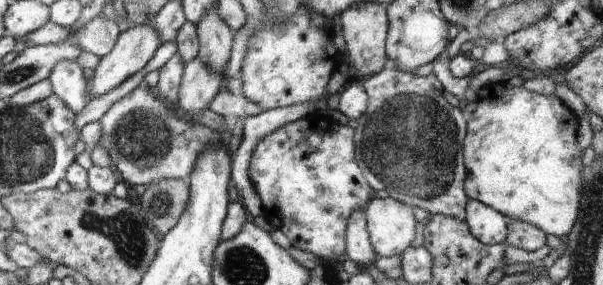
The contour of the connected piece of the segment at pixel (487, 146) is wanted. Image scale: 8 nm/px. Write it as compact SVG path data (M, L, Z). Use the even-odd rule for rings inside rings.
M507 86L507 99L503 100L495 88L483 88L477 100L479 106L472 113L463 146L464 166L469 172L465 190L471 199L493 207L508 218L530 223L546 235L568 236L578 219L579 188L581 188L581 152L575 146L577 118L567 110L557 96Z

